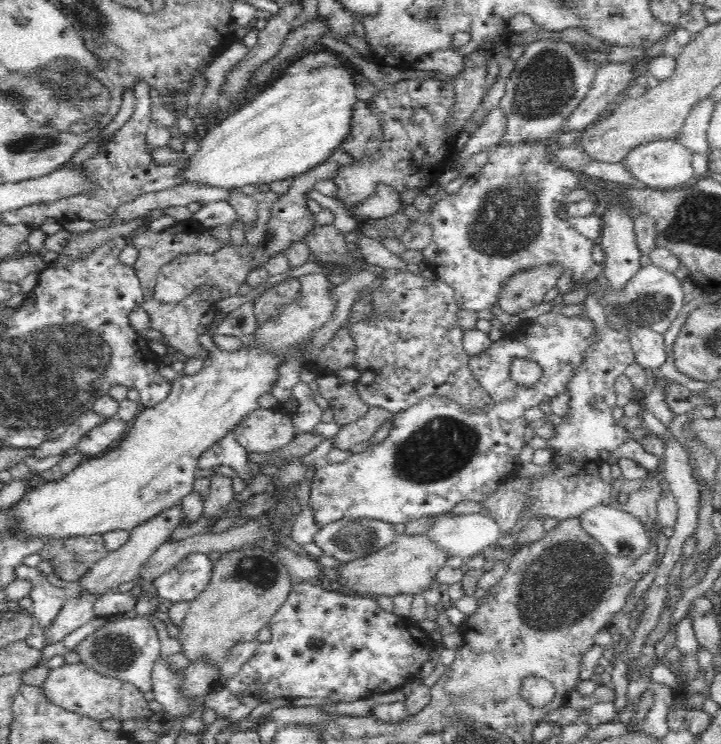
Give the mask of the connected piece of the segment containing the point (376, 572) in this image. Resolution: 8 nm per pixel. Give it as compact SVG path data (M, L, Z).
M405 533L396 536L394 542L371 556L342 563L338 567L340 584L358 594L398 594L421 595L429 590L438 572L446 566L448 556L439 547L430 543L428 536L408 536Z

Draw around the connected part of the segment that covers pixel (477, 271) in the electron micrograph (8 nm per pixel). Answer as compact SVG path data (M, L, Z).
M562 129L550 138L534 138L532 141L505 142L491 153L480 171L468 176L466 182L456 194L439 195L426 215L426 222L433 228L430 244L422 250L427 268L442 282L454 289L454 294L462 310L486 310L498 303L504 281L520 270L533 269L537 265L560 263L564 273L571 274L578 286L602 282L602 265L592 259L592 247L598 241L586 238L572 226L570 220L560 218L558 210L568 205L566 196L582 186L582 174L562 168L556 160L550 158L550 152L556 148Z

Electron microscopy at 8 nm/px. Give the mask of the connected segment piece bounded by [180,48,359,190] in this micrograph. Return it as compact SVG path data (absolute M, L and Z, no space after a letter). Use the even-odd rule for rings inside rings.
M325 48L306 53L289 64L279 79L259 96L236 110L232 116L218 122L216 127L206 130L205 136L199 142L199 150L190 156L188 166L182 172L183 180L180 183L208 184L228 190L241 189L246 184L256 186L294 178L323 163L330 158L332 152L341 148L350 132L352 112L358 102L355 88L358 79L358 74L352 74L350 68L346 68Z

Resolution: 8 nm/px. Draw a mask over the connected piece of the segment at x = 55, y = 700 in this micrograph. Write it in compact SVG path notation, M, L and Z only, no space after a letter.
M80 662L64 663L61 667L52 669L40 688L50 703L98 721L109 718L119 721L128 720L128 718L147 720L154 714L148 707L148 701L144 699L144 693L140 693L138 688L119 679L98 675L92 668Z

